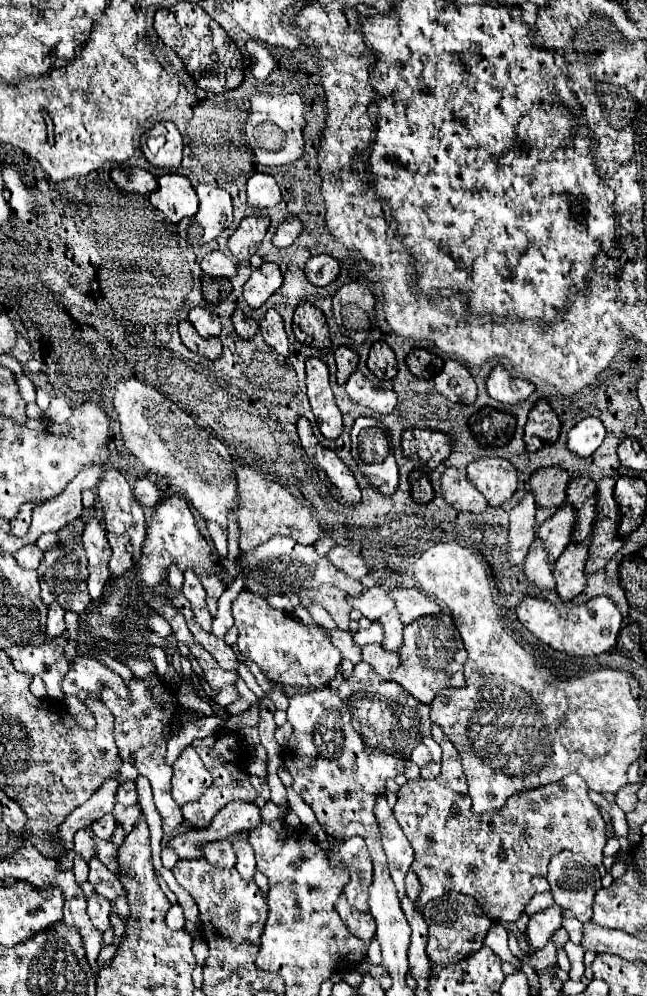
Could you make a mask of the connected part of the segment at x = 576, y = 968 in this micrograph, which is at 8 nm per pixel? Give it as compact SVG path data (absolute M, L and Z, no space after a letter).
M566 942L564 950L570 958L572 970L570 970L570 980L580 980L584 976L584 948L582 944L574 944L574 942Z

